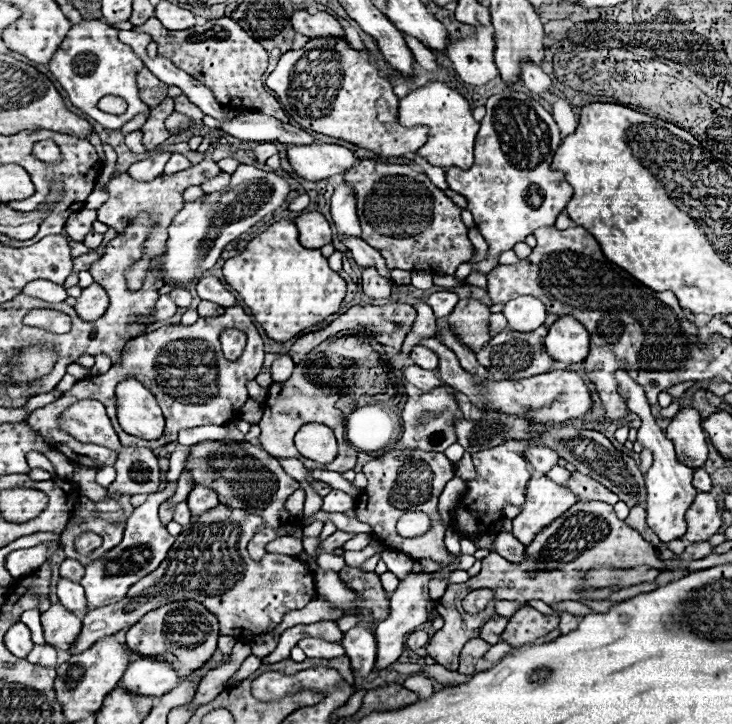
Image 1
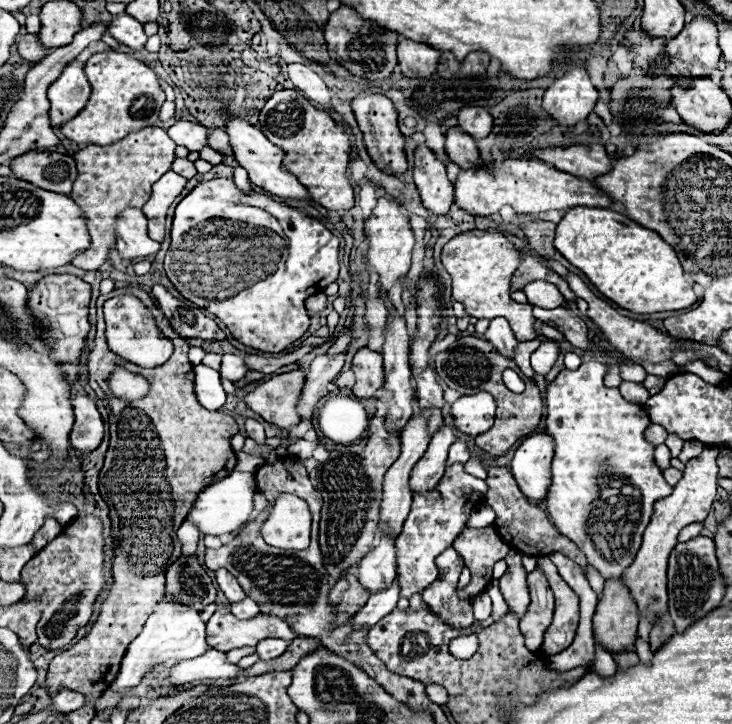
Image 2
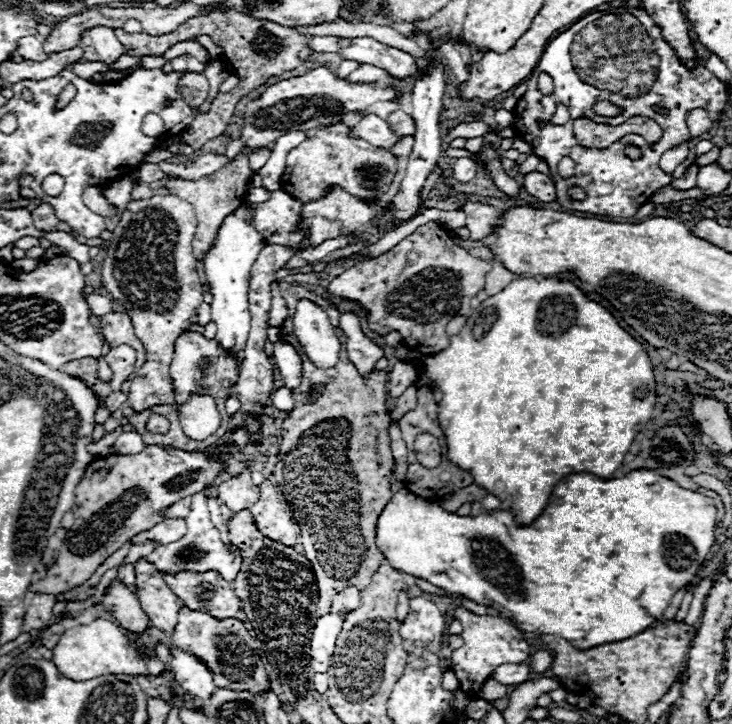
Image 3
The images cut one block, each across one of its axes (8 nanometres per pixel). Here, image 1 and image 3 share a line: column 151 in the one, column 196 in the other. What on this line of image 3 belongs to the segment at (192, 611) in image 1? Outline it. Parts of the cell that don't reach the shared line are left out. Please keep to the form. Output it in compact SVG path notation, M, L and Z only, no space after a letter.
M182 606L178 624L172 632L172 640L180 650L186 650L186 652L202 658L202 662L206 662L206 666L210 666L210 670L214 670L216 676L222 674L222 676L230 678L232 684L220 684L220 686L226 686L228 690L248 690L254 696L270 690L270 678L268 678L264 662L256 650L256 638L250 636L244 622L240 622L236 618L214 620L208 614L188 610L186 606Z

